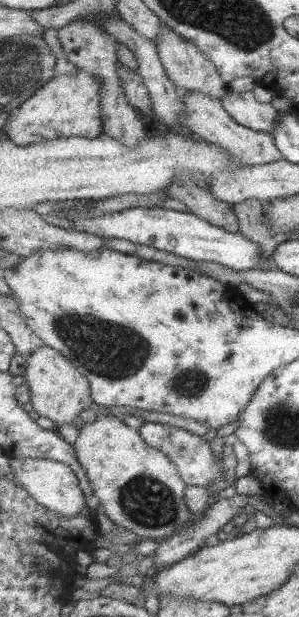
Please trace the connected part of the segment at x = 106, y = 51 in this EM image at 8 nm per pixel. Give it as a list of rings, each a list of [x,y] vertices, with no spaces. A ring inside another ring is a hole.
[[[83,18],[76,19],[65,27],[57,30],[57,36],[60,40],[64,53],[70,63],[77,68],[83,68],[86,72],[97,76],[101,80],[102,89],[102,118],[104,120],[104,132],[122,141],[122,144],[129,147],[136,146],[145,136],[147,127],[140,120],[140,112],[130,104],[121,74],[119,73],[119,64],[121,64],[118,54],[118,40],[112,38],[108,32],[98,28]]]

